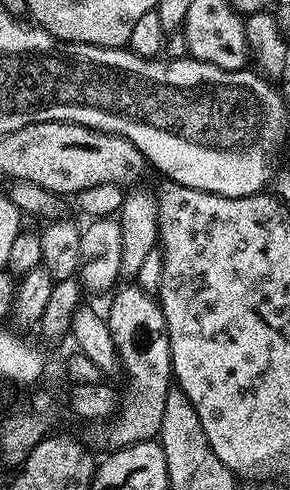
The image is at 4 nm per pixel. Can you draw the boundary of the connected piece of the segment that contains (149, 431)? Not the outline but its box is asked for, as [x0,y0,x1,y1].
[105,283,173,447]

